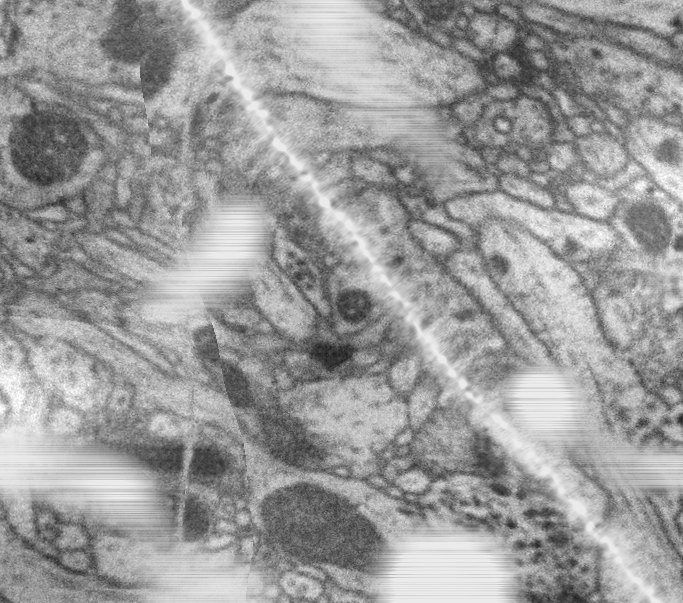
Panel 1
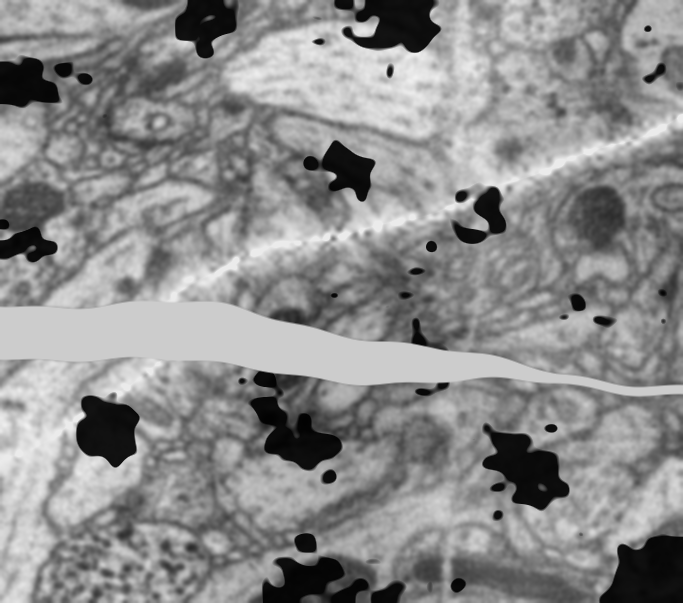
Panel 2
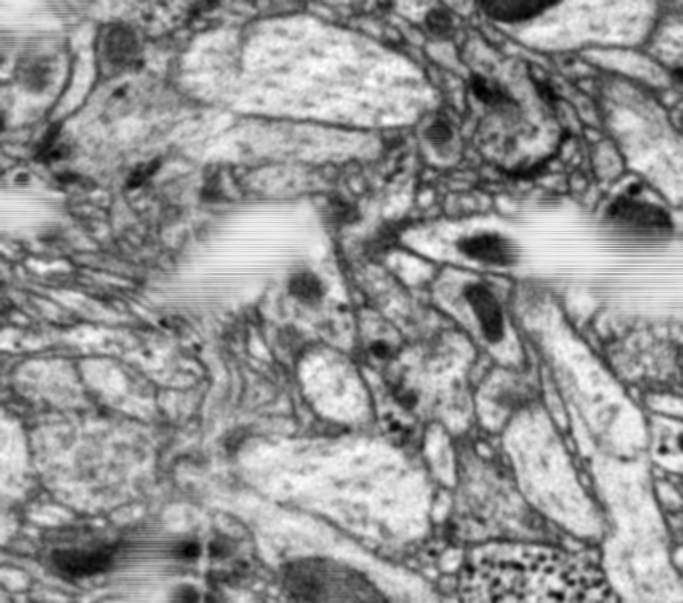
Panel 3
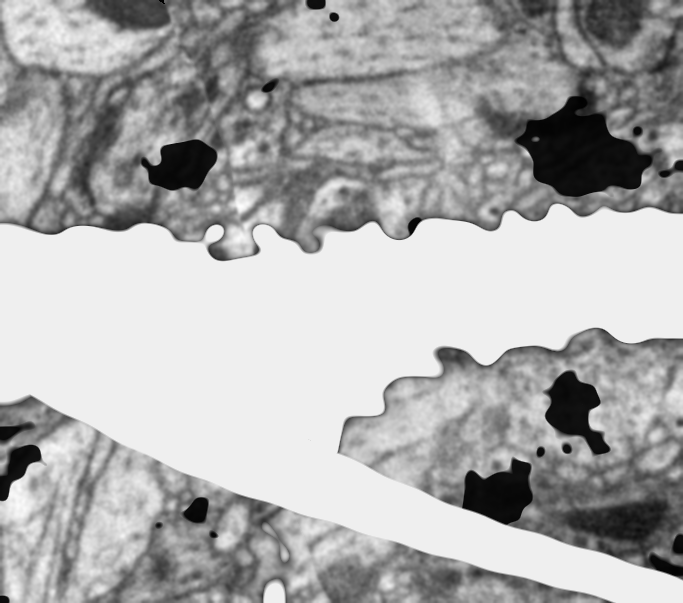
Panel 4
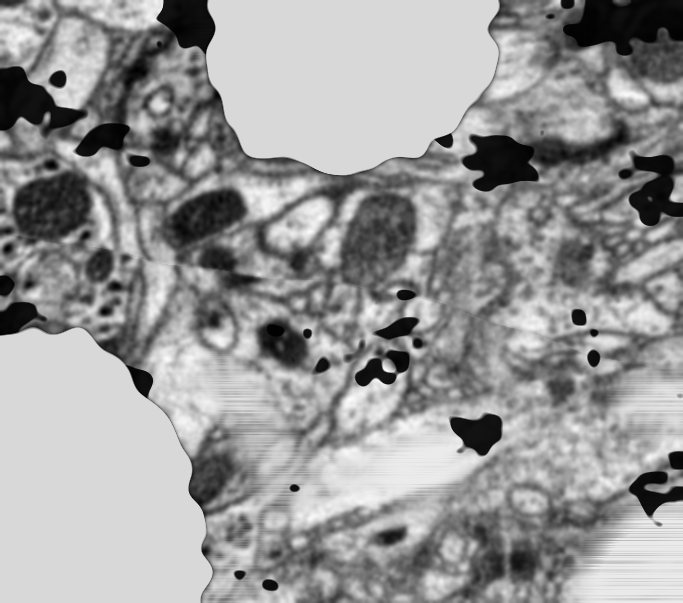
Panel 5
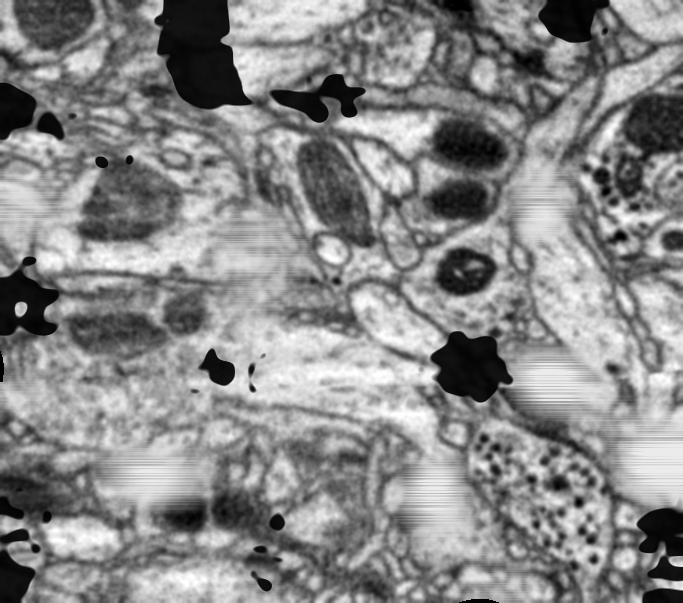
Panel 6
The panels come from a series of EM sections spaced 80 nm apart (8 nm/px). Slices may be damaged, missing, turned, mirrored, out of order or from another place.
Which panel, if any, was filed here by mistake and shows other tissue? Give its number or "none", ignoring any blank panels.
none

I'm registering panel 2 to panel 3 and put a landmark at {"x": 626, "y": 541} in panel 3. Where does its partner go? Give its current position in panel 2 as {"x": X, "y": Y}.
{"x": 32, "y": 518}

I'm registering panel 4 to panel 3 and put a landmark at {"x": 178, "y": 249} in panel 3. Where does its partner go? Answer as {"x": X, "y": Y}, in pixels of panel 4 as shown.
{"x": 462, "y": 208}

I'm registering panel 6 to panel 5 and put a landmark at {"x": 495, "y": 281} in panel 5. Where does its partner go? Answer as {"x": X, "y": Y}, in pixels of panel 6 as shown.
{"x": 234, "y": 223}

